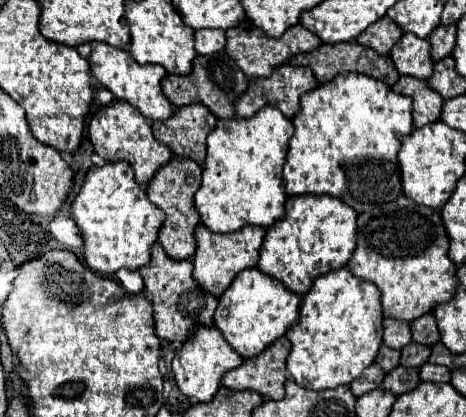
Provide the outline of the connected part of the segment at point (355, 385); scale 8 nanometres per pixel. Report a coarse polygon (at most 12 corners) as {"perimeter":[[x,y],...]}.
{"perimeter":[[371,364],[351,382],[351,392],[363,396],[381,388],[385,372]]}

